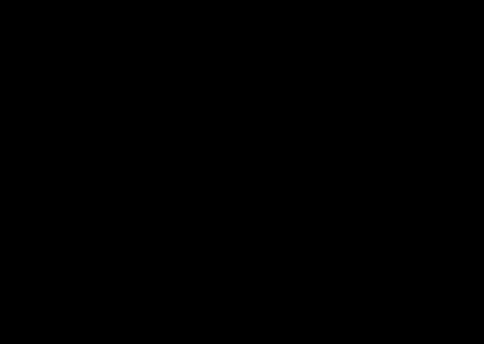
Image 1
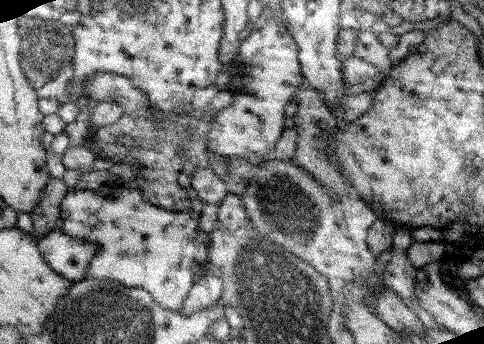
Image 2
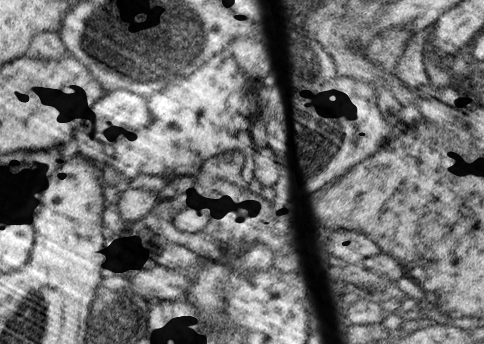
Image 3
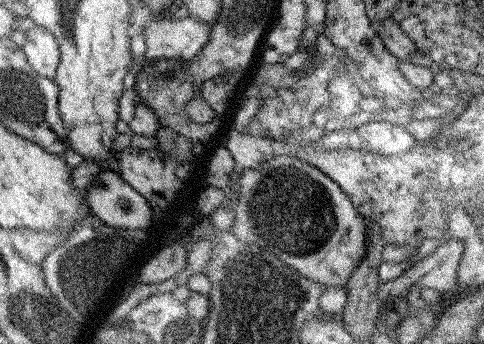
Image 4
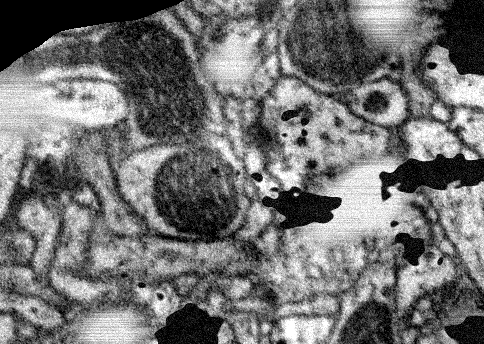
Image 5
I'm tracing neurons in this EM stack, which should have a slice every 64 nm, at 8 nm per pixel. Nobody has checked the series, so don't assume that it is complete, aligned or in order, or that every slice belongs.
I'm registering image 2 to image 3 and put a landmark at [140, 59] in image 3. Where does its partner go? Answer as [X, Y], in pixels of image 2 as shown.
[95, 309]

